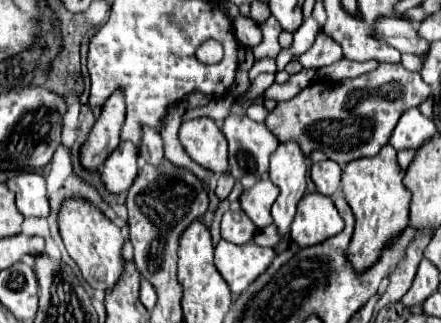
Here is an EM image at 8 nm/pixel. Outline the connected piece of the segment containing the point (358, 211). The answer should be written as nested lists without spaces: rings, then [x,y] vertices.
[[[383,146],[381,152],[373,158],[353,160],[343,168],[341,192],[349,202],[355,216],[355,230],[347,246],[347,260],[357,274],[369,270],[381,258],[381,252],[397,238],[409,224],[409,202],[411,196],[403,186],[403,174],[397,166],[397,152],[393,146]]]

